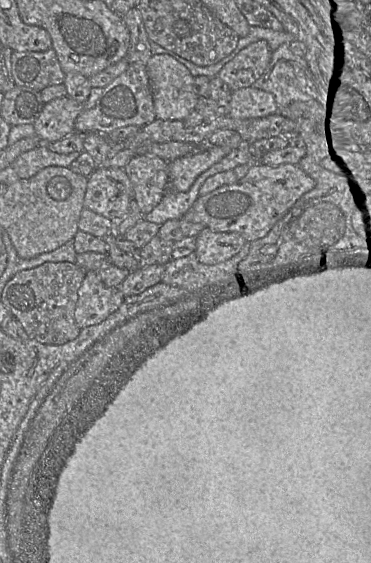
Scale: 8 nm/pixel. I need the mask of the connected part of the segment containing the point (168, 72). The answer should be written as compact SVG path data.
M168 54L153 55L146 65L146 71L157 119L183 121L195 110L199 98L195 77L185 65Z

